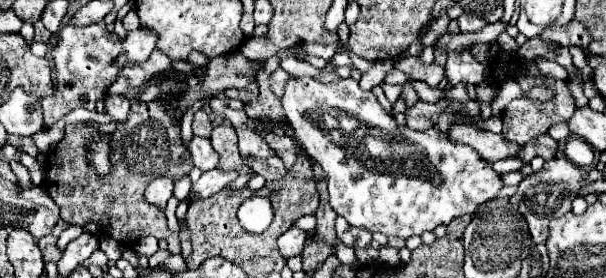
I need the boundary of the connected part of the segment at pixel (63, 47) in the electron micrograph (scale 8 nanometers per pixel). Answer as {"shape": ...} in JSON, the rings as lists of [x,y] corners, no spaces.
{"shape":[[[102,22],[90,24],[86,28],[74,28],[70,24],[64,24],[64,28],[58,34],[58,42],[52,48],[56,94],[40,100],[44,128],[50,128],[52,124],[56,124],[60,118],[64,118],[68,112],[76,108],[95,110],[98,98],[106,96],[106,90],[116,82],[120,70],[148,60],[156,44],[156,36],[152,32],[142,32],[142,30],[128,32],[123,39],[124,42],[120,40],[116,34],[108,32],[106,24]]]}

